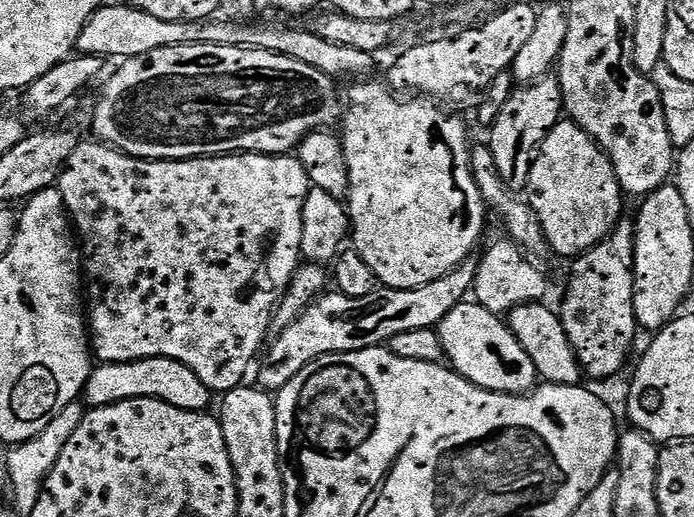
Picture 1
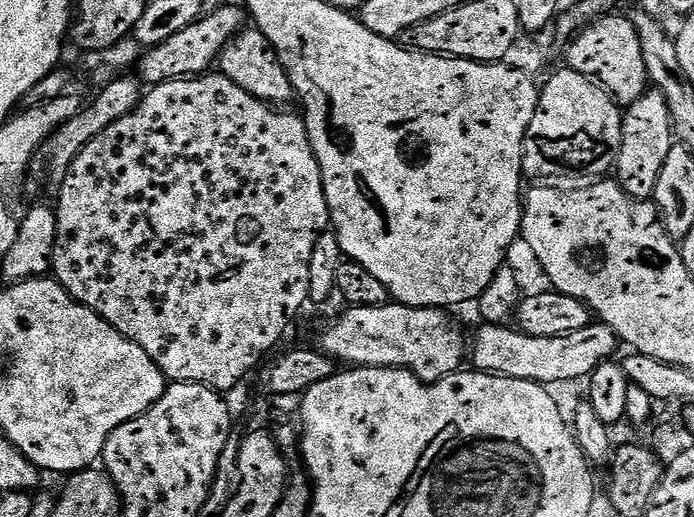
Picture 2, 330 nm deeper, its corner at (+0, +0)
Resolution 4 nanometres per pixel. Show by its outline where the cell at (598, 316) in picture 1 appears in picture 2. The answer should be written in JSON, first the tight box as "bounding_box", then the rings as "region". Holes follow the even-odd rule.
{"bounding_box":[615,90,674,200],"region":[[[649,90],[633,104],[627,105],[622,115],[622,146],[620,153],[616,155],[615,179],[635,200],[652,200],[656,195],[658,174],[662,174],[662,166],[666,166],[666,156],[670,154],[674,143],[672,119],[666,98],[657,90]]]}

